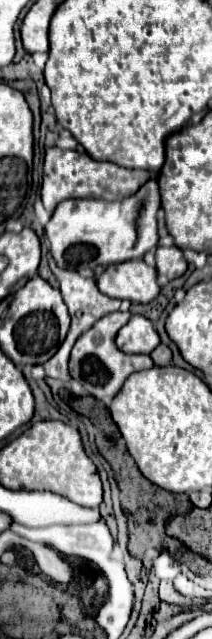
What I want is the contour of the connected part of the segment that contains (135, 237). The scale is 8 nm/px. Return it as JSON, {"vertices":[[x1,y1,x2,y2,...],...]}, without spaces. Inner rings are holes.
{"vertices":[[148,181,134,197,124,201,100,201,100,199,68,199,62,201,52,219,46,223,46,237,50,241,50,253,62,269,94,269,124,263,130,259,142,259,144,253,158,247,160,235,156,217,142,219,144,201,158,199,158,183]]}

